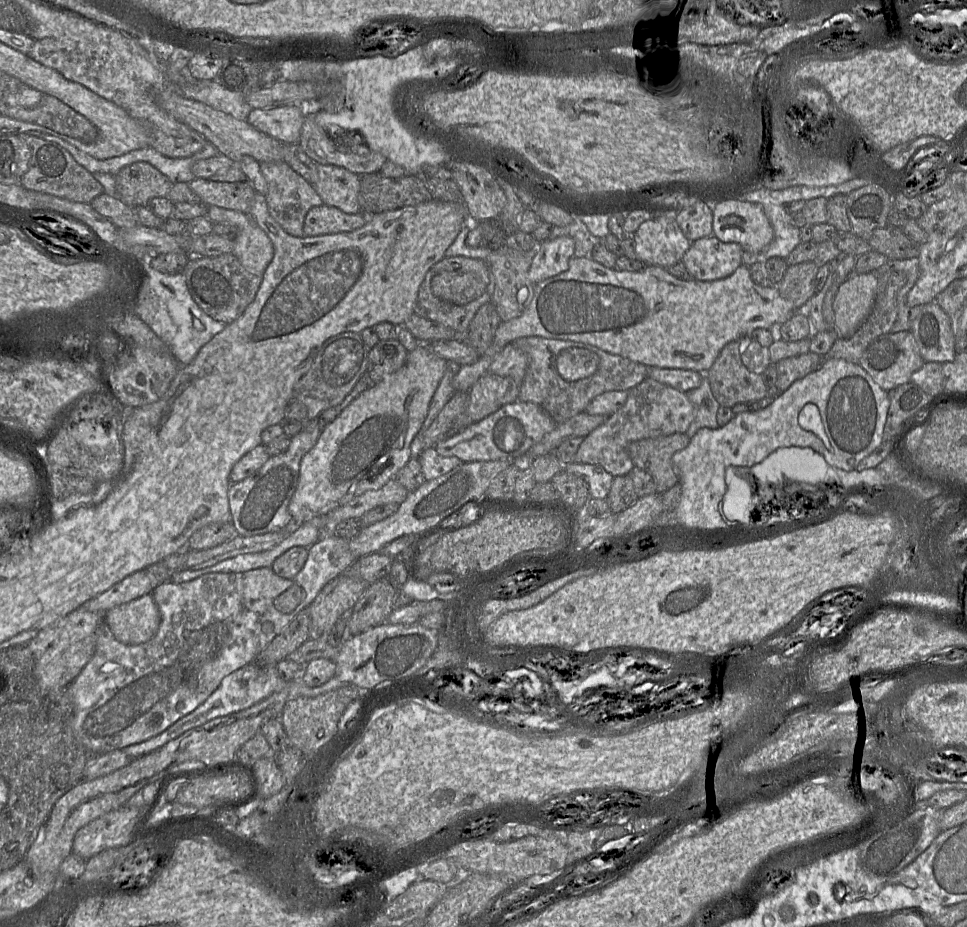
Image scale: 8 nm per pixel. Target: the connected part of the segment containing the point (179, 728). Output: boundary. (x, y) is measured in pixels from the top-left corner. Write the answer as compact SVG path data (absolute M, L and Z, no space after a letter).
M249 663L234 673L226 676L220 686L193 712L184 716L161 734L150 738L146 741L127 746L121 750L131 759L137 759L143 755L149 754L152 751L159 749L166 743L178 738L185 732L199 727L213 719L225 717L232 713L247 709L260 701L266 699L274 692L279 692L283 688L287 688L288 701L299 697L316 697L340 688L344 685L353 685L350 683L341 682L336 676L333 676L330 680L318 687L310 687L304 681L303 677L294 678L292 681L285 681L277 672L277 667L256 668Z

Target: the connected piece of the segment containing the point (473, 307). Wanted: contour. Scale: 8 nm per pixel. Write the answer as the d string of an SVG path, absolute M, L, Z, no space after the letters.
M429 270L419 287L413 313L443 324L457 332L467 332L478 309L482 305L491 302L491 295L486 291L481 296L465 305L456 305L441 300L432 293L431 280L432 270Z

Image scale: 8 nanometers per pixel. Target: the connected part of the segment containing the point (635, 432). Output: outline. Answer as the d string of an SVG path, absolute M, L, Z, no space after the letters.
M647 377L628 391L627 400L618 411L584 438L572 462L600 466L613 477L625 476L634 467L627 452L630 443L685 433L695 416L696 408L685 392Z

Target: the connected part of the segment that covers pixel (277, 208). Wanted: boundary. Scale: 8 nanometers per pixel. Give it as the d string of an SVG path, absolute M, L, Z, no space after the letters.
M284 161L262 162L260 170L268 184L266 201L272 218L290 235L305 237L303 225L308 211L323 204L313 186Z

